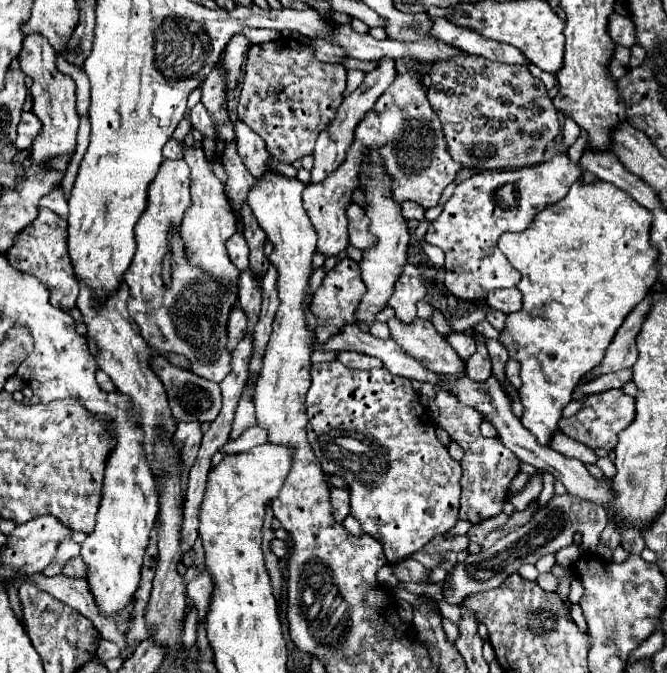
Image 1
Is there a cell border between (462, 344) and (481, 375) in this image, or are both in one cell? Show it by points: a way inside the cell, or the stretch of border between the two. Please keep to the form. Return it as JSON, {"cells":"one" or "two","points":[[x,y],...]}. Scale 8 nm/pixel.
{"cells":"two","points":[[465,362],[468,361],[468,359],[470,359],[472,355],[476,354],[477,343],[475,338]]}

